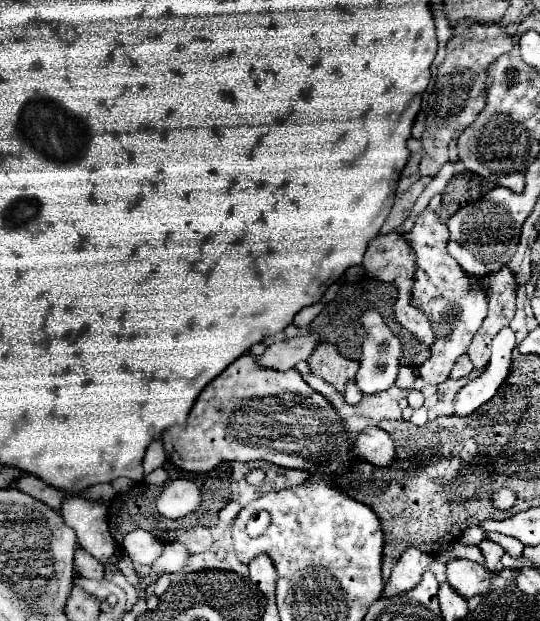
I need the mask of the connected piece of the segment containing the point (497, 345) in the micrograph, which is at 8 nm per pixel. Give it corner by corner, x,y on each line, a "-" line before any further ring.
501,329
495,339
493,339
493,357
485,371
469,381
455,397
455,415
471,415
477,411
483,403
487,403
497,389
505,383
509,371
511,371
511,361
513,361
513,349
515,349
515,333
511,329

